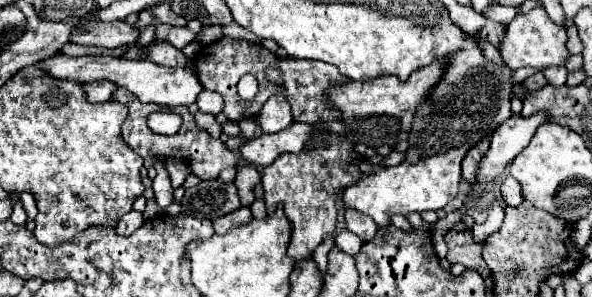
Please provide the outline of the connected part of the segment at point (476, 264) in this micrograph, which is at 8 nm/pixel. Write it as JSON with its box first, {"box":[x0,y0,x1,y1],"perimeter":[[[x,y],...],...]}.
{"box":[444,230,484,272],"perimeter":[[[452,230],[452,232],[446,234],[444,240],[448,244],[448,256],[446,256],[446,260],[450,264],[460,262],[462,266],[472,268],[472,270],[478,270],[478,272],[484,270],[482,244],[476,244],[470,238],[470,232],[454,232]]]}

